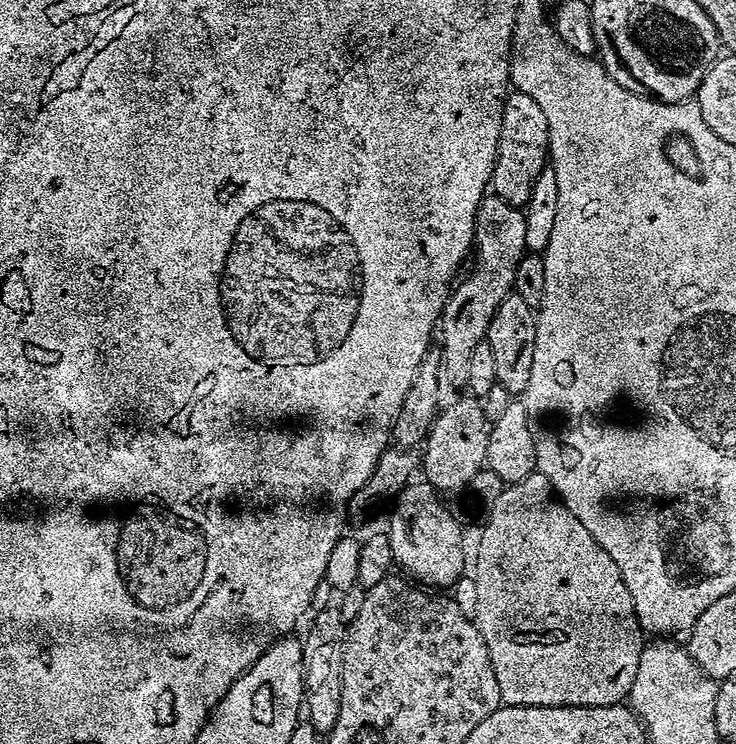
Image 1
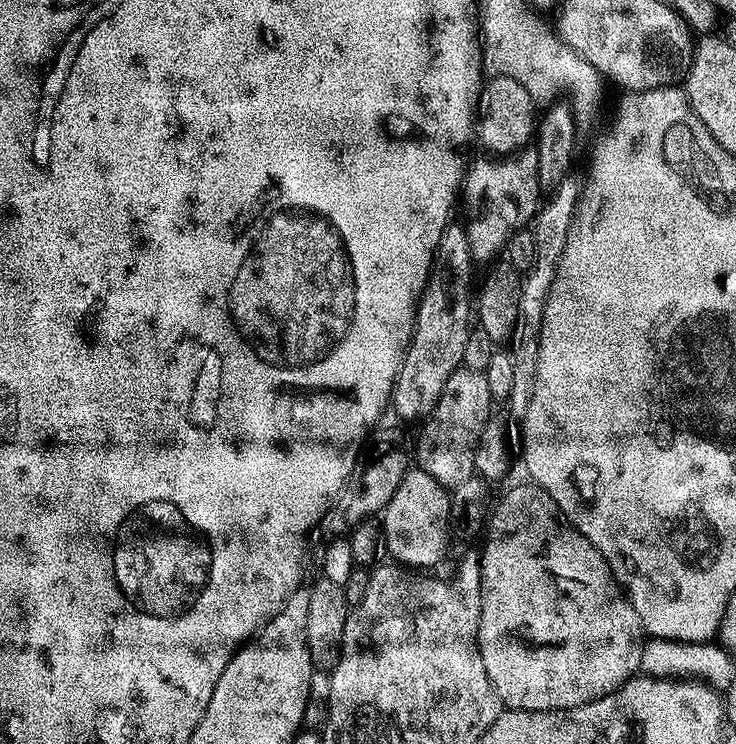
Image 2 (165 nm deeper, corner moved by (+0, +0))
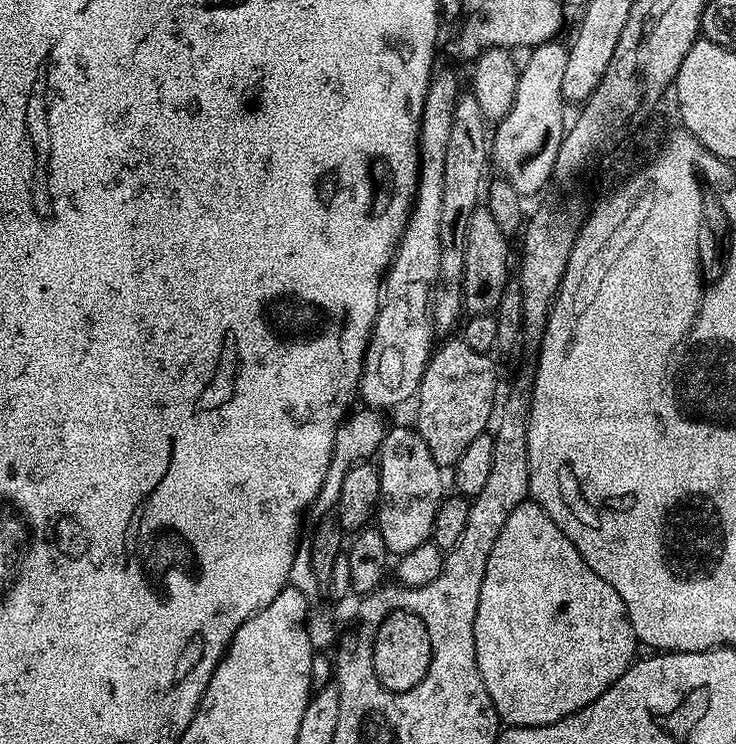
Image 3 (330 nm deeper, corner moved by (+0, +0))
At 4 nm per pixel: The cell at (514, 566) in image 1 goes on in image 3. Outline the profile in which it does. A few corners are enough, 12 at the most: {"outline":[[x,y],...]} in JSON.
{"outline":[[534,502],[474,618],[486,694],[537,728],[637,659],[626,606]]}

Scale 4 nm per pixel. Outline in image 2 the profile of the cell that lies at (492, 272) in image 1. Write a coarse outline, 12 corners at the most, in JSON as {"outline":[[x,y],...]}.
{"outline":[[535,147],[480,154],[462,202],[473,261],[491,261],[542,204]]}

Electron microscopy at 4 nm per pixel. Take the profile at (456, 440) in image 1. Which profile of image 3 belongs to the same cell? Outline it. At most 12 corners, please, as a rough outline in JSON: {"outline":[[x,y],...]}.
{"outline":[[462,338],[428,357],[414,427],[455,466],[498,404],[489,353]]}

